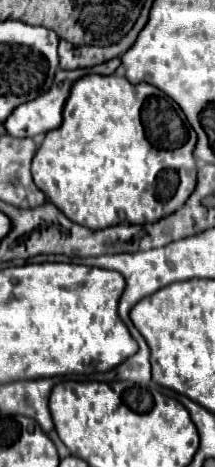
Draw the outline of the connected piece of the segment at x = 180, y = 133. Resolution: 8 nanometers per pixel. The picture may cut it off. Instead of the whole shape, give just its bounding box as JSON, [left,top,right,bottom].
[31,76,197,230]

